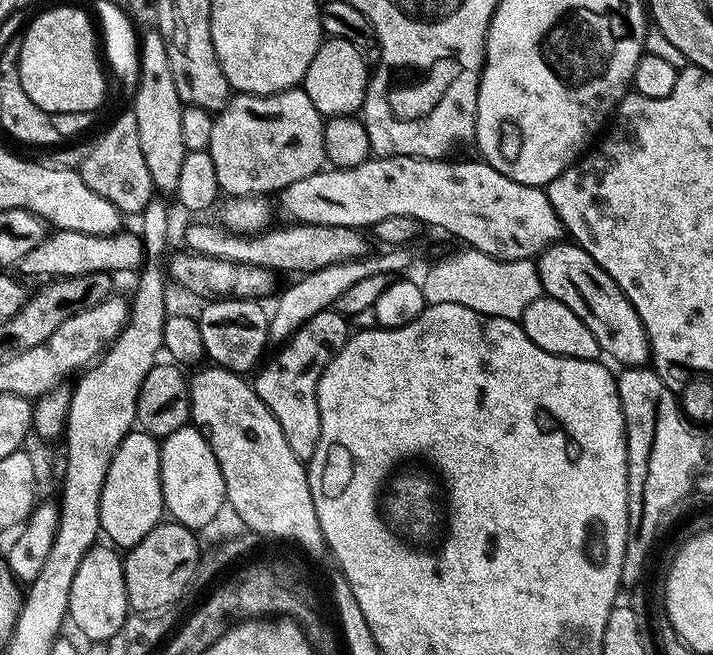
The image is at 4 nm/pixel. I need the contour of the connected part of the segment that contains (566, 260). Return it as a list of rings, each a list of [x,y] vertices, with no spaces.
[[[575,242],[564,243],[551,244],[535,261],[541,289],[558,302],[570,306],[570,310],[590,326],[590,334],[598,338],[598,346],[605,357],[613,356],[620,366],[647,365],[650,360],[648,335],[642,326],[642,318],[638,318],[624,291],[602,266],[598,266],[598,262],[594,262],[594,258],[590,258],[590,254],[586,254],[584,248]]]

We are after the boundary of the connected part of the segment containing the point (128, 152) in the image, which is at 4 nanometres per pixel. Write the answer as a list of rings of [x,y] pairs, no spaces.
[[[130,110],[124,113],[104,132],[104,137],[88,152],[88,157],[78,164],[82,182],[102,194],[106,202],[114,202],[121,214],[139,214],[154,198],[150,170],[146,170],[146,158],[142,158],[142,145],[138,143],[138,122]]]

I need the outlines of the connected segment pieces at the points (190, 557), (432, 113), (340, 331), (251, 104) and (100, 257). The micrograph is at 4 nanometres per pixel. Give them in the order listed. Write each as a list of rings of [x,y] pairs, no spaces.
[[[162,522],[150,530],[150,534],[127,549],[123,557],[129,609],[132,612],[158,612],[173,607],[177,603],[175,600],[187,590],[188,583],[197,579],[196,563],[201,555],[202,545],[197,533],[182,524]]]
[[[384,68],[384,72],[371,73],[368,89],[366,90],[366,98],[372,98],[372,106],[384,106],[388,104],[382,114],[382,124],[384,128],[366,128],[366,134],[370,138],[370,146],[372,147],[373,153],[377,157],[382,156],[421,156],[427,160],[438,160],[449,155],[448,152],[455,144],[460,144],[463,140],[471,141],[476,134],[476,102],[456,102],[456,92],[444,92],[441,96],[438,96],[438,100],[434,100],[434,104],[418,114],[418,116],[400,116],[398,110],[394,108],[392,104],[391,94],[396,92],[390,92],[390,88],[384,88],[384,80],[390,80],[390,68]]]
[[[335,310],[314,314],[314,318],[302,325],[289,340],[283,341],[277,347],[280,349],[272,357],[269,355],[255,373],[256,393],[262,402],[266,402],[274,418],[278,418],[278,424],[290,442],[290,450],[294,450],[296,457],[305,462],[314,458],[314,450],[318,450],[322,434],[322,418],[318,410],[320,379],[329,362],[344,349],[350,335],[348,324],[349,317]]]
[[[300,86],[269,96],[233,95],[228,105],[215,113],[214,131],[210,134],[208,147],[210,158],[214,158],[214,170],[218,170],[221,193],[229,197],[279,194],[283,188],[290,186],[290,182],[298,182],[298,178],[310,178],[310,174],[321,171],[326,164],[324,121],[325,117],[314,110],[314,102],[306,98]]]
[[[52,230],[45,235],[42,242],[38,242],[38,246],[34,246],[34,250],[30,250],[30,254],[26,254],[26,258],[22,258],[18,265],[18,272],[21,277],[24,276],[44,276],[40,278],[63,278],[65,276],[81,276],[82,274],[94,274],[95,272],[107,272],[109,274],[117,274],[116,272],[128,272],[133,268],[133,270],[139,269],[142,264],[142,257],[144,256],[144,245],[142,243],[141,237],[137,235],[135,231],[128,232],[129,230],[121,230],[115,232],[114,234],[106,234],[105,236],[99,236],[98,234],[78,234],[74,230]]]

